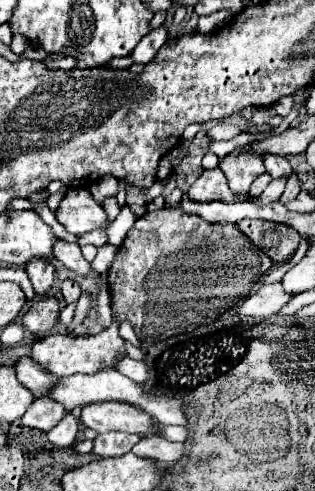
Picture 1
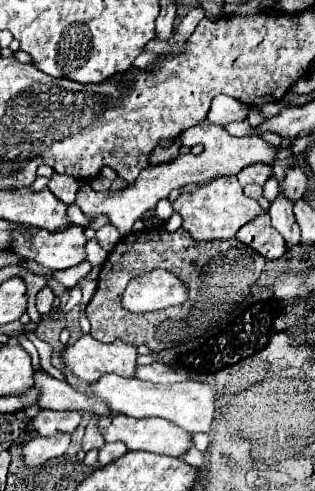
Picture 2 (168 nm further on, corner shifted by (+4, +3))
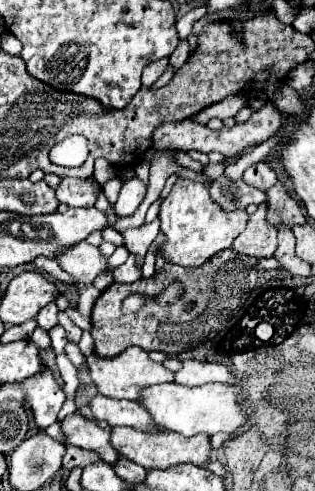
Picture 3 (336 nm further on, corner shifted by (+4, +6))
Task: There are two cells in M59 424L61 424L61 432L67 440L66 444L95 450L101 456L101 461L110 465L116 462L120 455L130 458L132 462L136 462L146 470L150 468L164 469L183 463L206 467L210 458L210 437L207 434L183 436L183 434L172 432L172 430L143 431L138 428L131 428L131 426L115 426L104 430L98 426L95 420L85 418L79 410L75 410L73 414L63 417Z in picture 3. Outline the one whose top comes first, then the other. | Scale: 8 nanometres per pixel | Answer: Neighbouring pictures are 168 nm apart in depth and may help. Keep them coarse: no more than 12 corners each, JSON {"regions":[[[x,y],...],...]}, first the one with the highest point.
{"regions":[[[79,410],[59,421],[66,444],[95,450],[103,463],[120,456],[109,431]],[[110,427],[111,445],[146,470],[206,467],[207,434]]]}

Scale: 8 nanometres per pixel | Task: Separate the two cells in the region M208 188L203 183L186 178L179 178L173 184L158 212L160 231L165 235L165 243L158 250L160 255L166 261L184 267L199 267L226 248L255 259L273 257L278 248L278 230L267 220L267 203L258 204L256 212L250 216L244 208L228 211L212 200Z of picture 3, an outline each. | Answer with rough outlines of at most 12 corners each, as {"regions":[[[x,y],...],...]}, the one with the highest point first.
{"regions":[[[179,178],[158,218],[166,261],[199,267],[245,231],[209,186]],[[258,204],[231,249],[255,259],[273,257],[278,230]]]}

